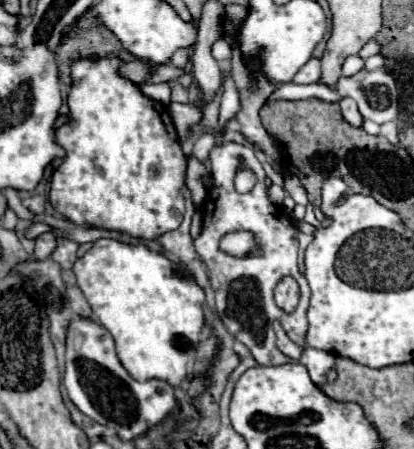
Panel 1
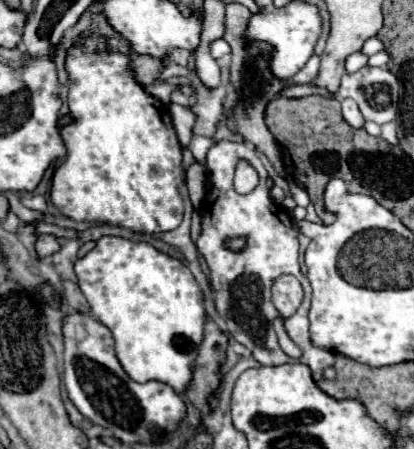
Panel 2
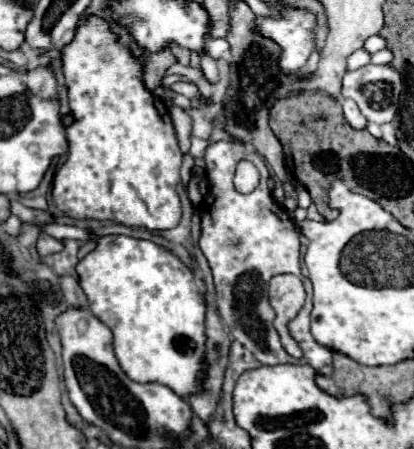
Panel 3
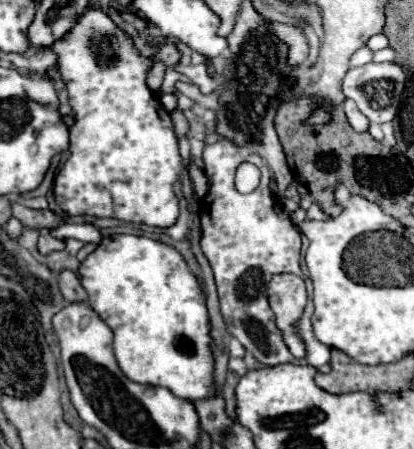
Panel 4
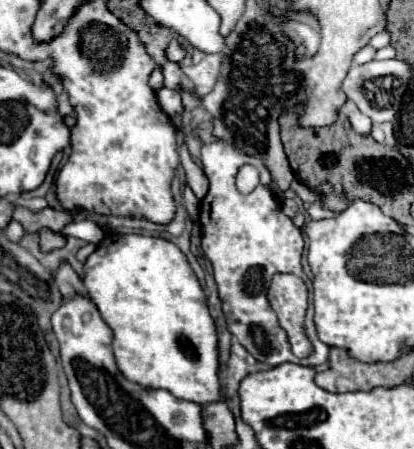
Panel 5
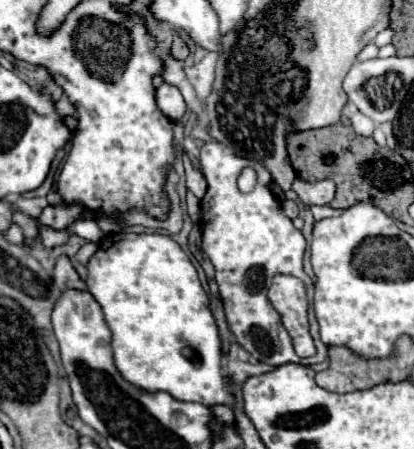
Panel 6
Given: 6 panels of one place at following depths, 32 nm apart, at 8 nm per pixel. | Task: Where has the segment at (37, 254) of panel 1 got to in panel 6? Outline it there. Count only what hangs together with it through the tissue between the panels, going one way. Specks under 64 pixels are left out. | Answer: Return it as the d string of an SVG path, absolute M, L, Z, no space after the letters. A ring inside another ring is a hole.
M42 226L40 228L40 240L44 244L44 248L56 248L56 246L62 246L68 242L68 232L66 230L52 230L48 226Z

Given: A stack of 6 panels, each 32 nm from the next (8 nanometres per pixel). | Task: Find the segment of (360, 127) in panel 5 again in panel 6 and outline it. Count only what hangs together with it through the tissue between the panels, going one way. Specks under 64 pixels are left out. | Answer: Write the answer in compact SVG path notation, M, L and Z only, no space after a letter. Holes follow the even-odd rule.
M346 106L346 114L348 114L348 118L352 122L352 128L354 128L356 134L360 134L360 136L370 136L372 134L374 124L372 124L372 120L368 120L368 116L364 116L362 112L358 112L356 108L352 108L352 112L350 112L348 106Z

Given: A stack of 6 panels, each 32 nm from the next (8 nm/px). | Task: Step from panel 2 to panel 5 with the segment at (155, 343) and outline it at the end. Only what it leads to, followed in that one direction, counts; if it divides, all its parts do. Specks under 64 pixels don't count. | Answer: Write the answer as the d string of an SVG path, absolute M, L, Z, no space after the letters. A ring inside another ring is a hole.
M108 234L84 262L84 286L100 316L114 332L112 349L120 372L146 388L164 388L176 398L208 404L220 400L216 328L206 306L206 294L186 256L164 238L138 234Z

